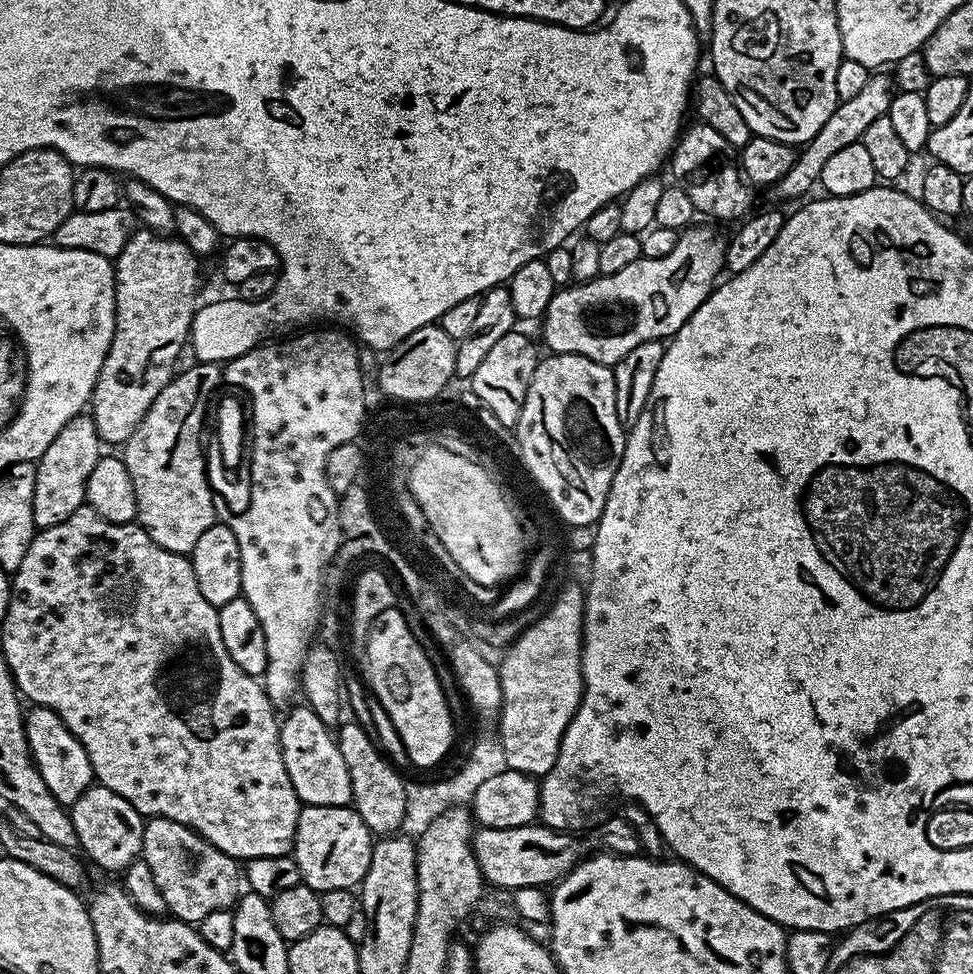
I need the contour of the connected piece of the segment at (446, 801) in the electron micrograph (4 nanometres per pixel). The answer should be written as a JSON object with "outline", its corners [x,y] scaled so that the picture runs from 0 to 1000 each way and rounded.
{"outline":[[[493,760],[483,770],[481,780],[465,796],[454,801],[446,803],[420,802],[418,804],[417,829],[412,846],[412,853],[421,859],[430,860],[437,854],[440,847],[460,830],[472,829],[482,824],[491,808],[495,807],[501,800],[508,799],[509,796],[521,792],[519,775],[516,774],[513,761]]]}

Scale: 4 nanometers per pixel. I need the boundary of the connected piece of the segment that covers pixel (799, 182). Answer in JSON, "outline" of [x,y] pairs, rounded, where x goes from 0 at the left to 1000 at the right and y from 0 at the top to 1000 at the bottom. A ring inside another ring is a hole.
{"outline":[[[895,75],[885,95],[881,100],[864,104],[850,122],[849,129],[845,129],[845,132],[837,138],[837,142],[821,153],[816,170],[812,170],[812,175],[808,175],[808,179],[804,179],[804,183],[800,183],[800,187],[792,190],[791,198],[793,197],[794,203],[821,206],[829,202],[829,197],[842,190],[845,171],[849,170],[850,163],[856,158],[861,158],[866,151],[883,147],[891,129],[902,120],[912,118],[920,92],[918,79],[914,75]]]}

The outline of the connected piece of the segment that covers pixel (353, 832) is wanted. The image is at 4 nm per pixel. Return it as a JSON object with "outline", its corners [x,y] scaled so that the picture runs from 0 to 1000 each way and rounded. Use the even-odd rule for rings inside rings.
{"outline":[[[323,828],[309,829],[302,878],[308,890],[308,901],[324,916],[365,913],[380,893],[384,856],[372,844],[365,829]]]}

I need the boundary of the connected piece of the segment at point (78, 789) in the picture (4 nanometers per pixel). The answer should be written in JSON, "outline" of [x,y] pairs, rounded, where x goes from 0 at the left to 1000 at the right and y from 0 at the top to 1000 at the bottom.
{"outline":[[[40,725],[30,728],[25,735],[25,753],[29,759],[29,768],[33,771],[33,779],[36,780],[43,803],[47,803],[51,815],[55,815],[62,825],[73,828],[97,805],[92,778],[84,762],[76,758],[76,754],[70,748],[68,741],[64,741],[61,733]]]}

